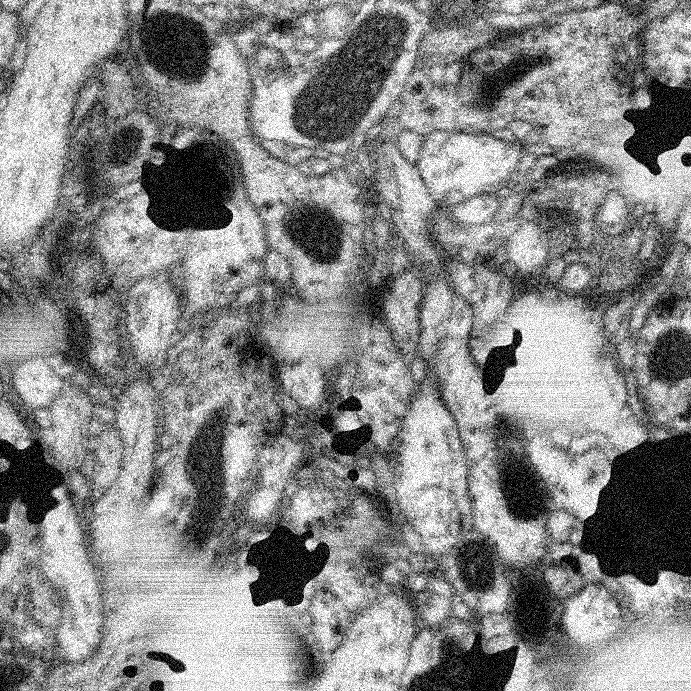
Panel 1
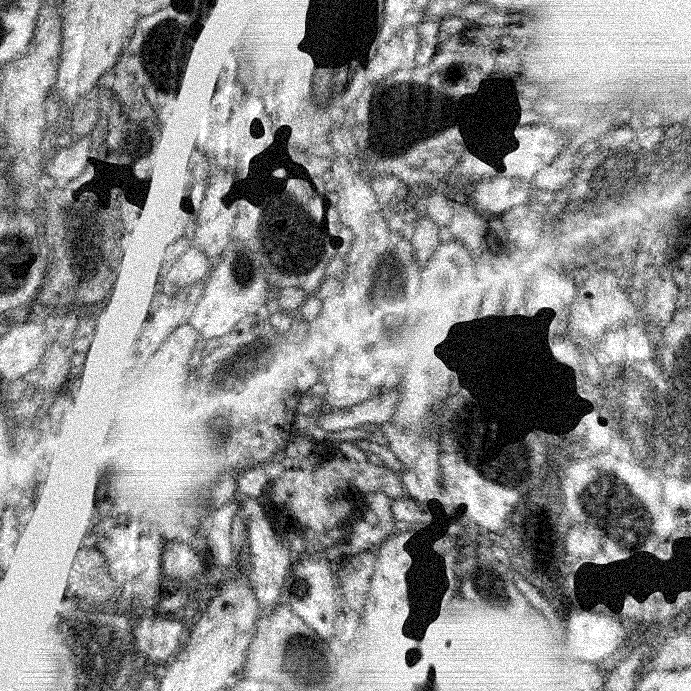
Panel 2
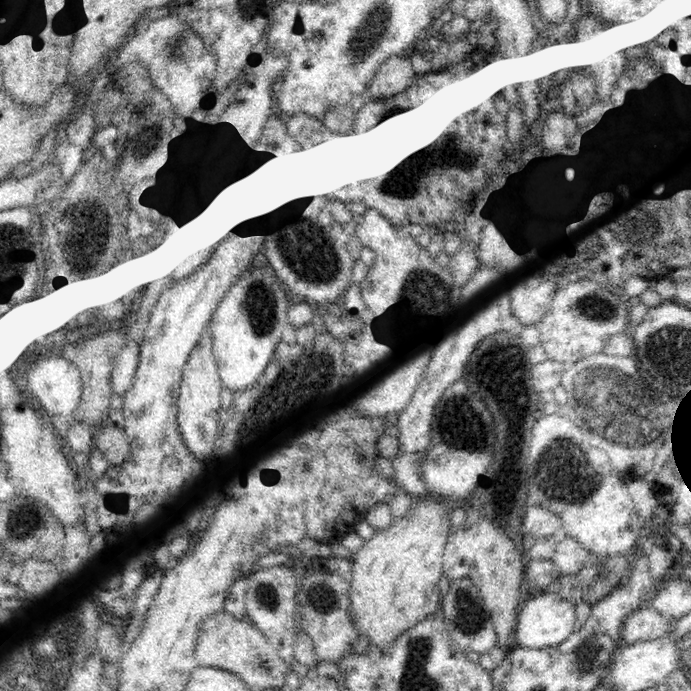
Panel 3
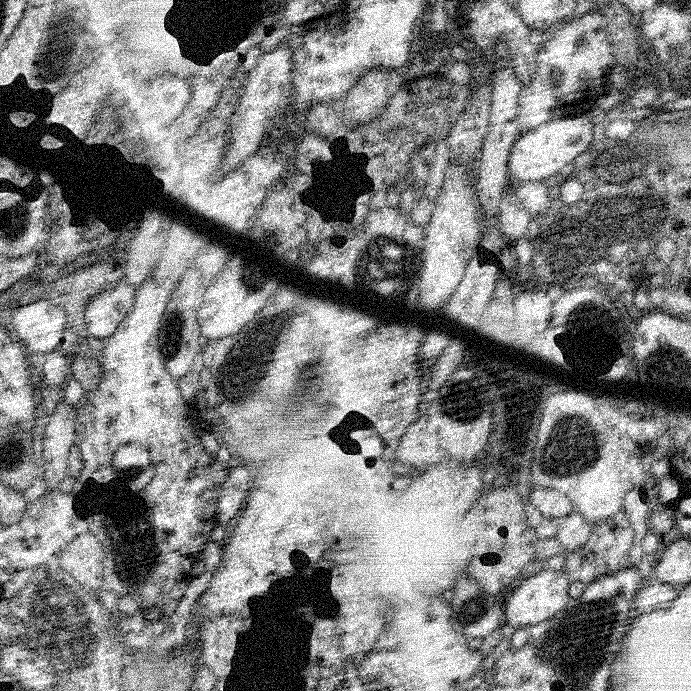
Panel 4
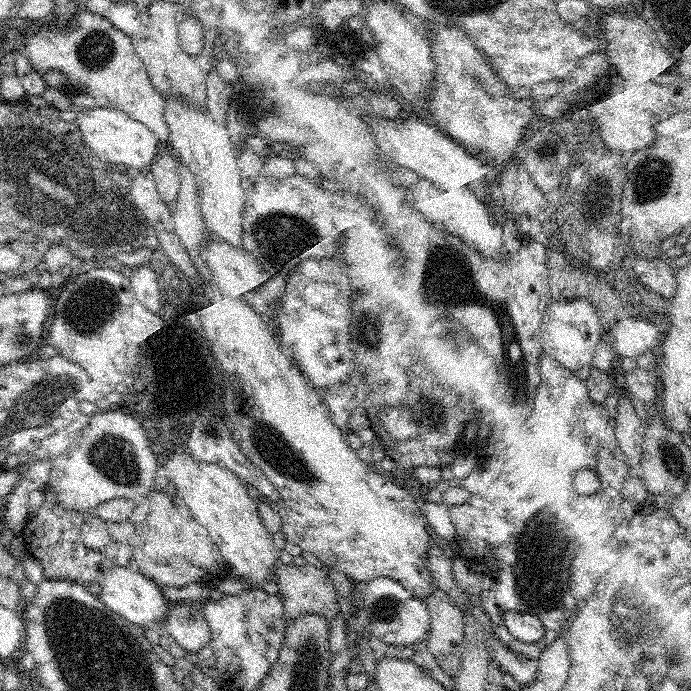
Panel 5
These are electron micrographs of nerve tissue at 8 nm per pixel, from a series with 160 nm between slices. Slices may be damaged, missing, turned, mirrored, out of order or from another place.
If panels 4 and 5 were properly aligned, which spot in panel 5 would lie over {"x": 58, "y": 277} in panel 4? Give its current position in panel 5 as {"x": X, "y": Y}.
{"x": 610, "y": 298}

